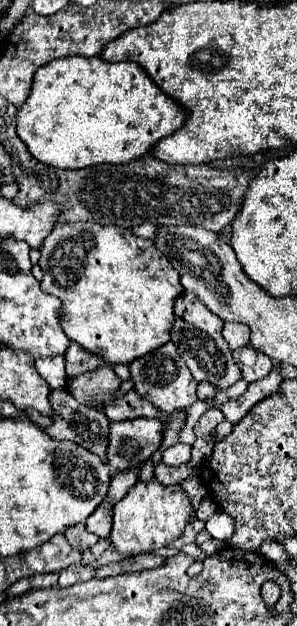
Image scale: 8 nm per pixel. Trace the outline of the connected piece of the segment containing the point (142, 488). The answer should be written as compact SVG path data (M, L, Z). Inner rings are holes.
M137 481L137 485L113 507L113 529L111 543L123 557L133 557L139 553L153 553L175 539L179 539L191 517L191 501L181 491L181 487L165 487L157 481Z

